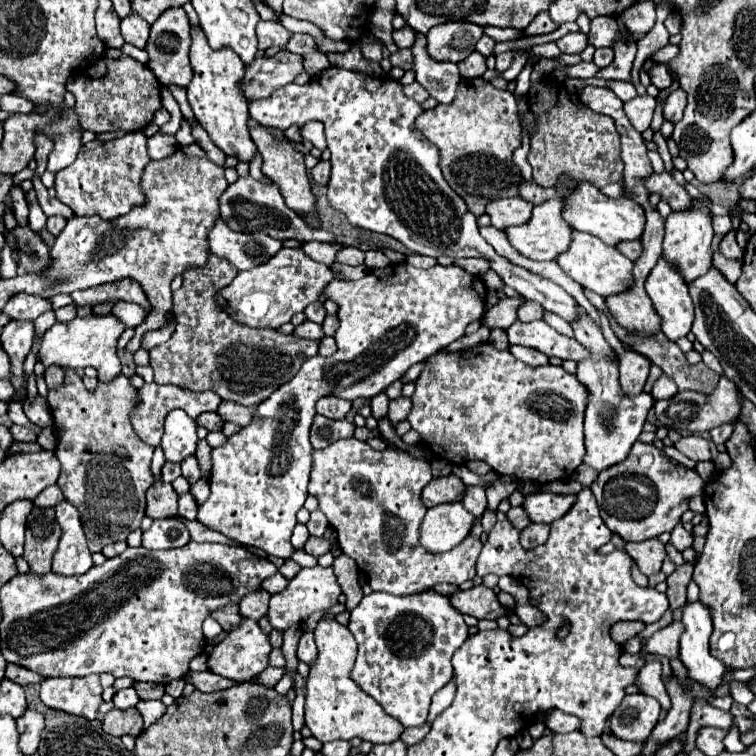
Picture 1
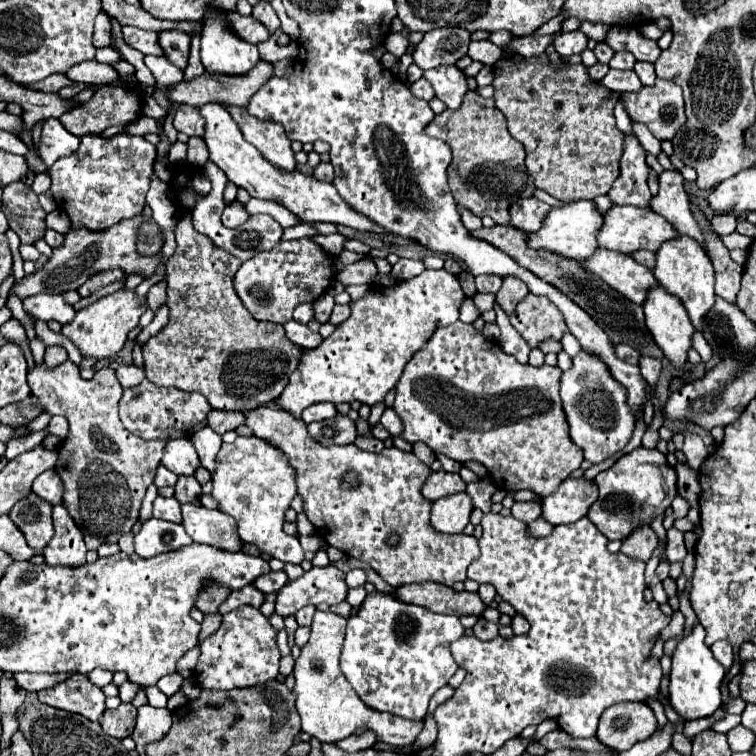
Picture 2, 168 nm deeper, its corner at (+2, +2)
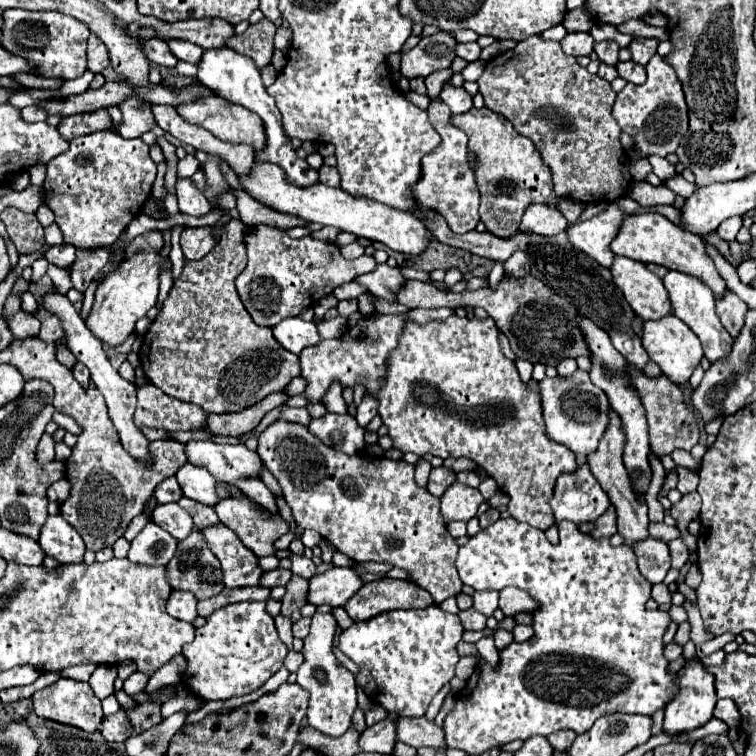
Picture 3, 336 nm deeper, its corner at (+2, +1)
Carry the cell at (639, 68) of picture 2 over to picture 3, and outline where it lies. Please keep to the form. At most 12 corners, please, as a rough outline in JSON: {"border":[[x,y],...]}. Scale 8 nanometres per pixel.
{"border":[[618,61],[616,71],[634,85],[646,81],[646,69],[634,61]]}

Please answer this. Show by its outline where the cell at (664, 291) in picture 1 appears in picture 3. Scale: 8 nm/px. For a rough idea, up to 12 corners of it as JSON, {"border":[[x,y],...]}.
{"border":[[676,315],[644,321],[642,345],[676,385],[702,361]]}

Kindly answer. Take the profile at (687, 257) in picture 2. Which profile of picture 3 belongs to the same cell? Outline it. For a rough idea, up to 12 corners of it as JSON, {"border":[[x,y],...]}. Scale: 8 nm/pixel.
{"border":[[668,271],[672,313],[700,339],[710,363],[734,339],[716,315],[712,291],[696,277]]}

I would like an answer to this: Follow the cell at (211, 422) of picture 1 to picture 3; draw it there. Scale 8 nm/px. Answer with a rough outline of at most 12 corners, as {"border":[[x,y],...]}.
{"border":[[278,391],[240,411],[208,415],[214,435],[250,433],[262,417],[284,405]]}

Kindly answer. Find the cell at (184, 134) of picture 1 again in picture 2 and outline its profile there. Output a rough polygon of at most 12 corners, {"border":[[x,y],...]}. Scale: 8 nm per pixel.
{"border":[[174,142],[168,160],[184,162],[186,146],[184,142]]}

